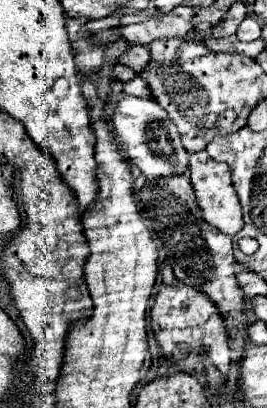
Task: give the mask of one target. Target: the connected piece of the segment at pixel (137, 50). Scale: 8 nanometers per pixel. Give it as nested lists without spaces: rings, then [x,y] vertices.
[[[129,44],[125,54],[121,54],[119,62],[131,66],[139,74],[147,66],[147,62],[149,62],[149,50],[145,46],[141,46],[141,44]]]

